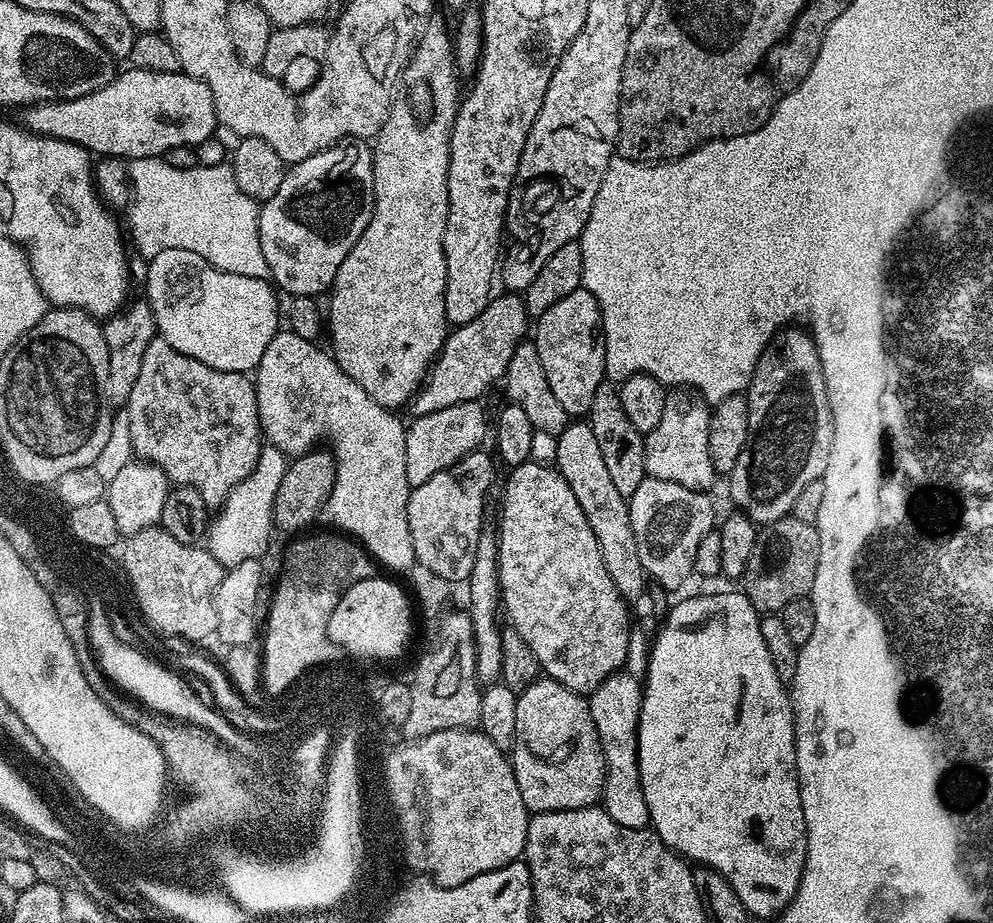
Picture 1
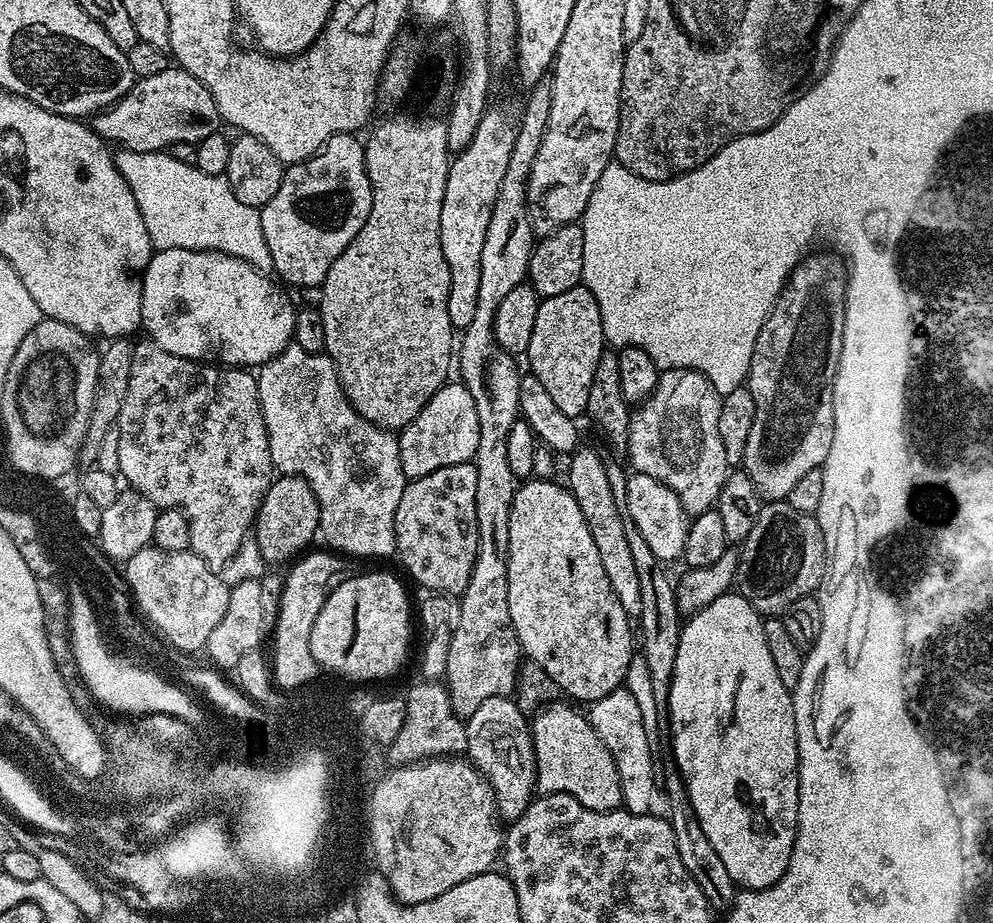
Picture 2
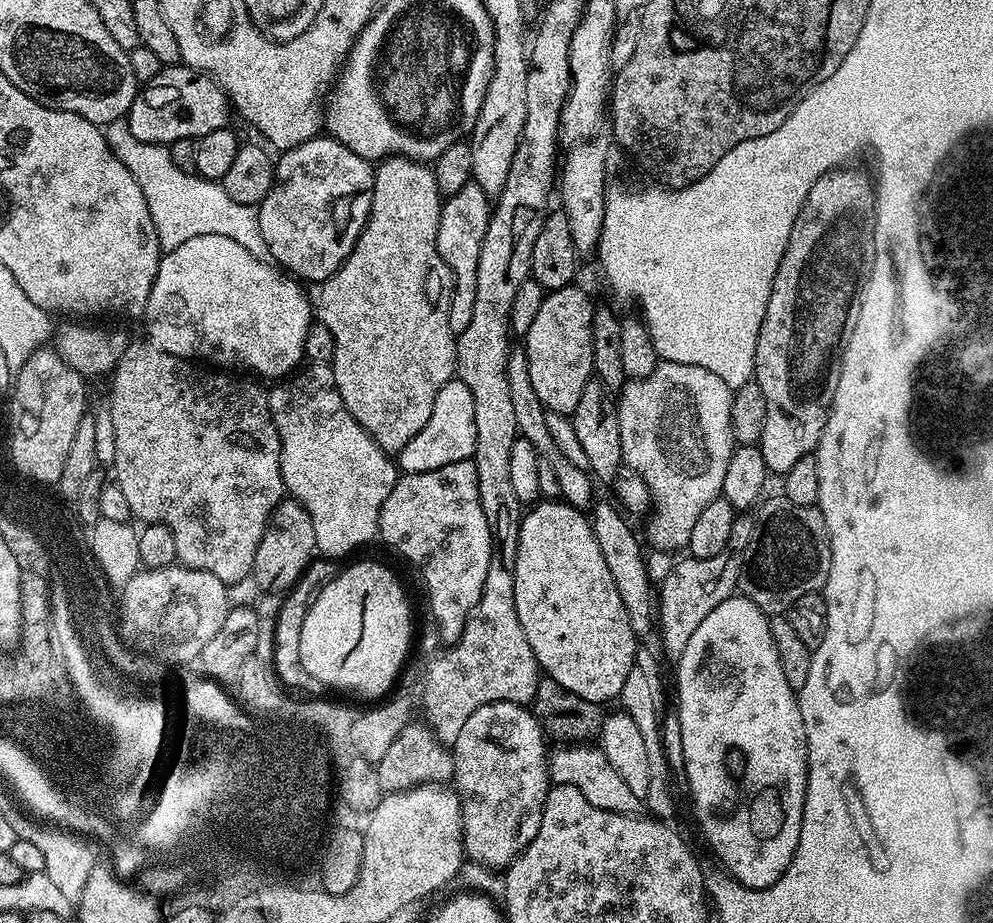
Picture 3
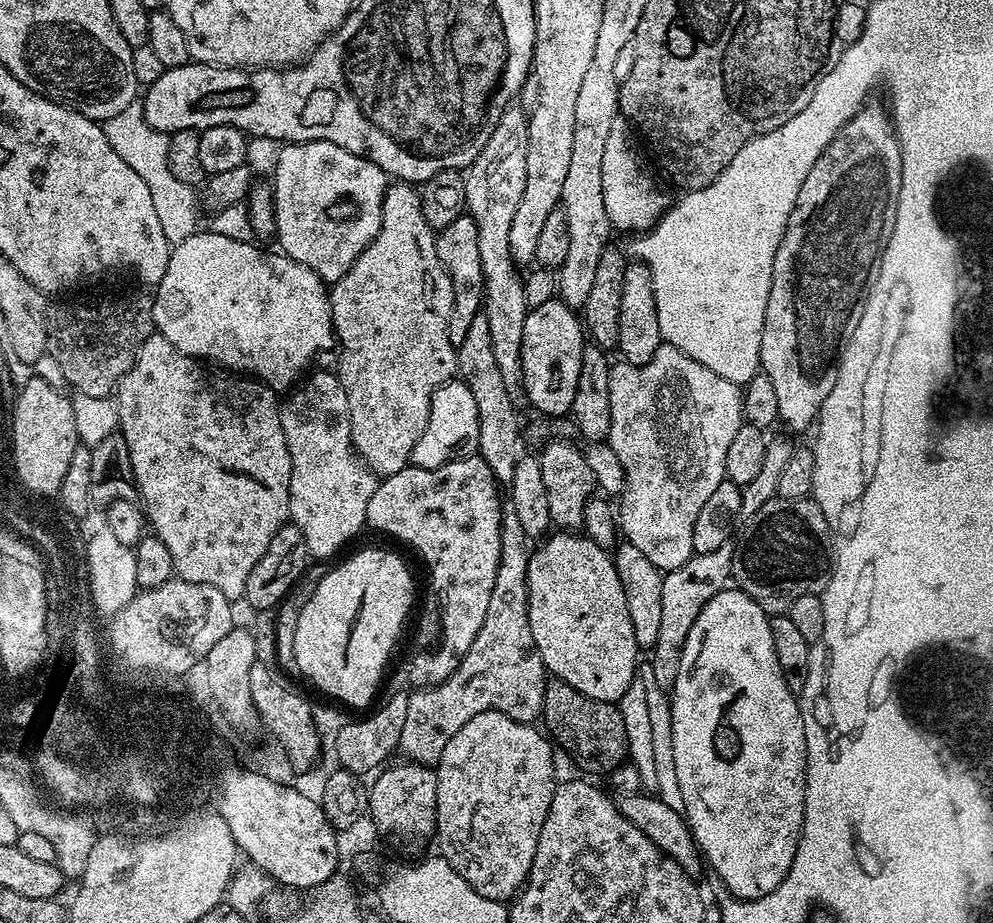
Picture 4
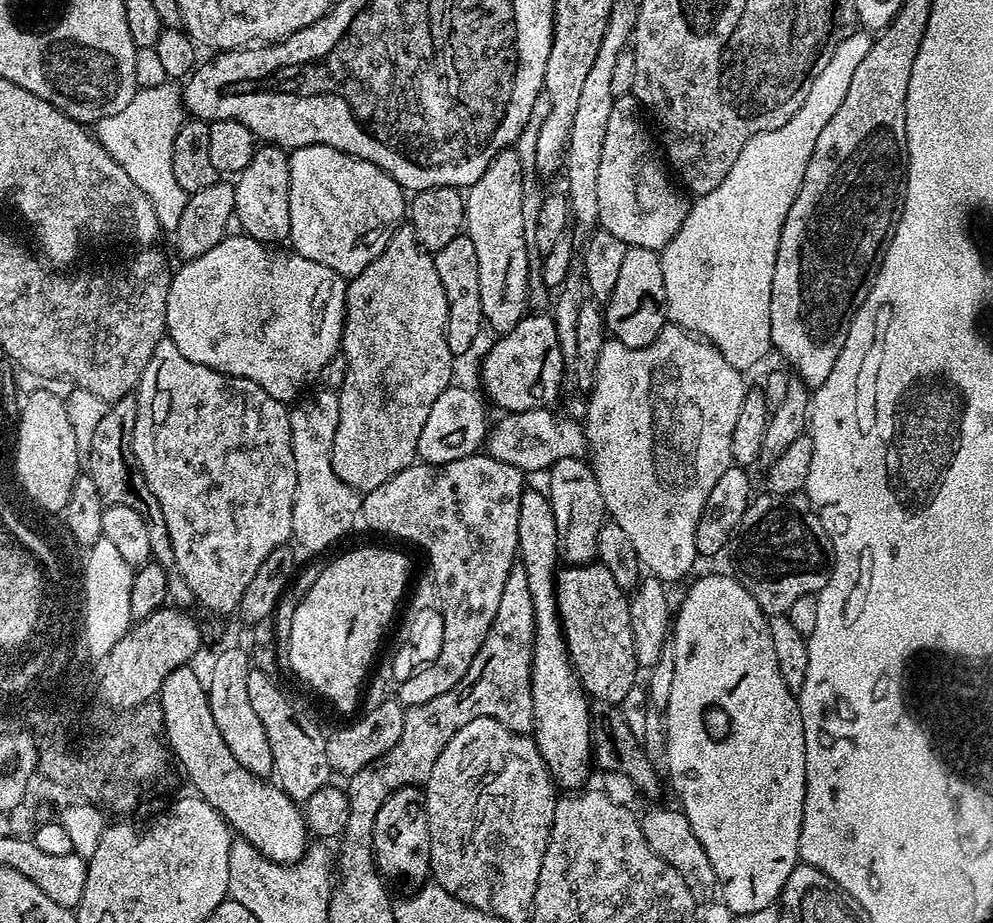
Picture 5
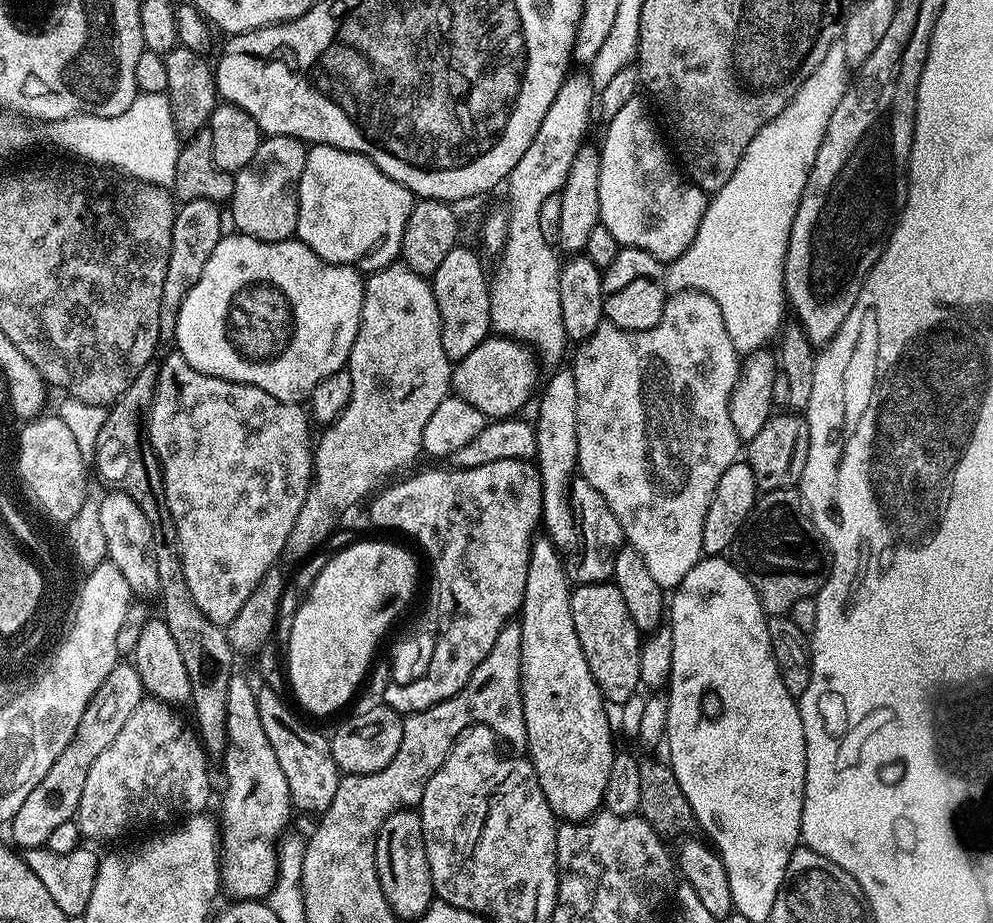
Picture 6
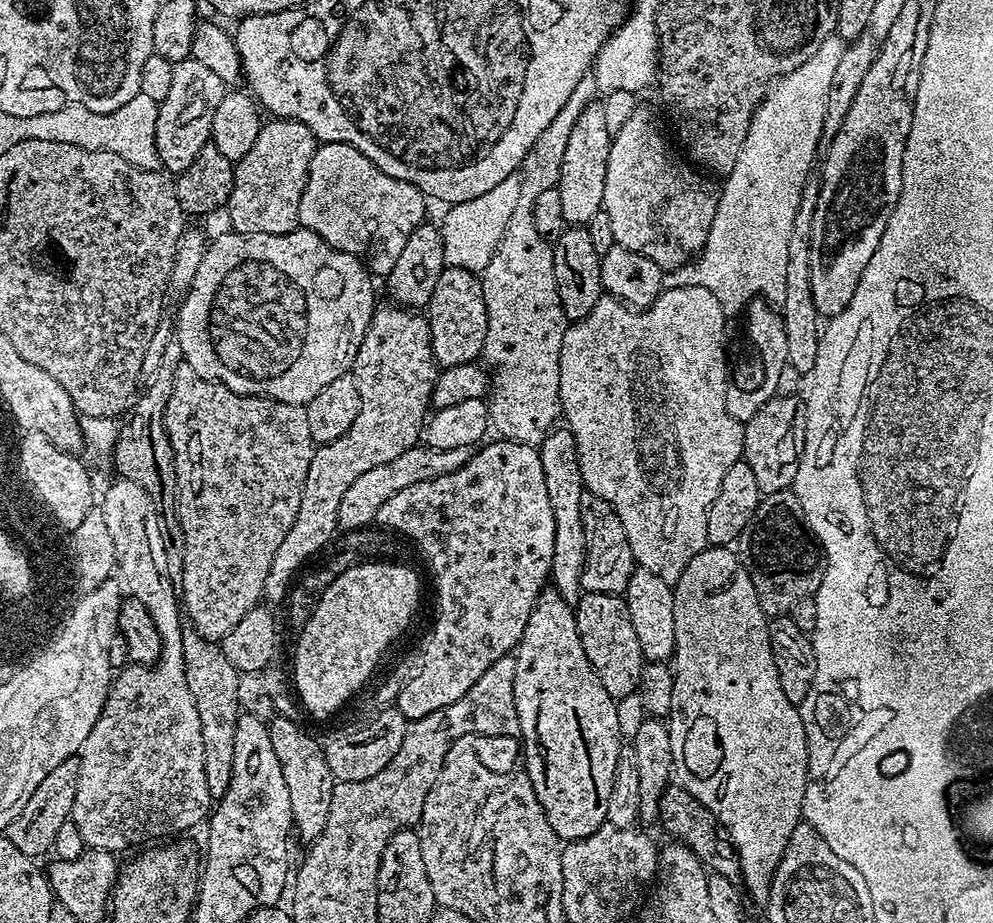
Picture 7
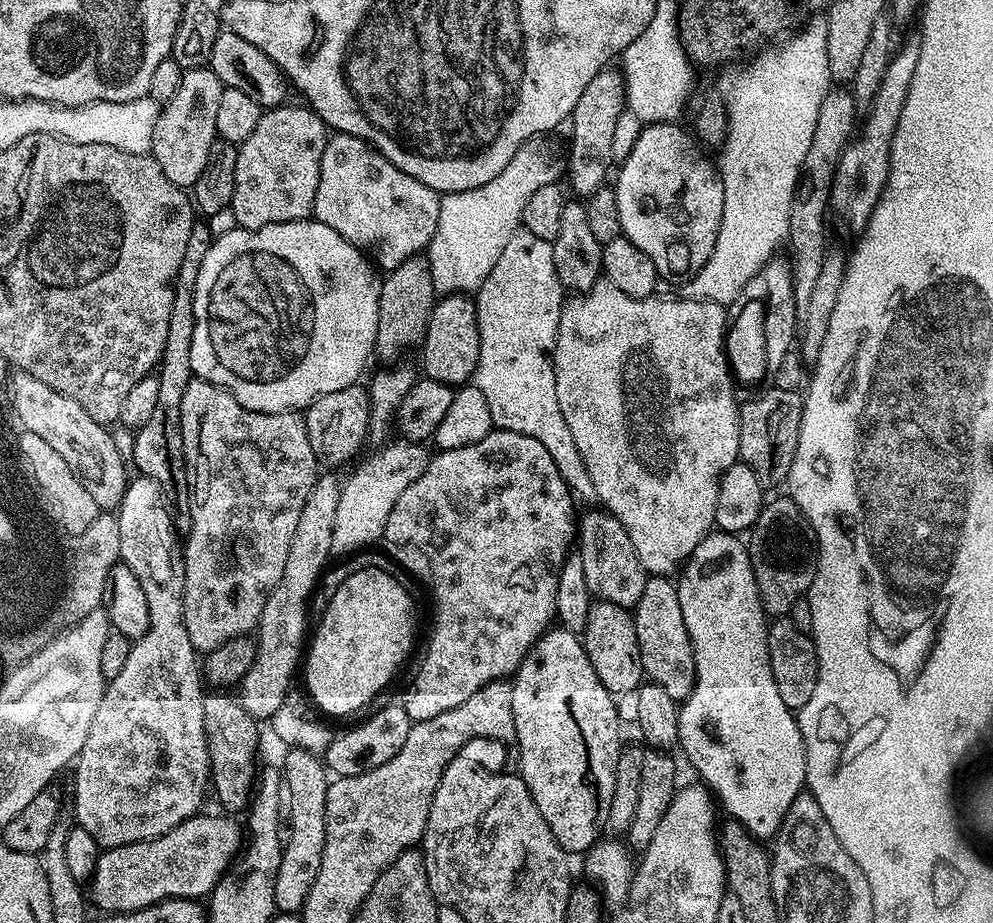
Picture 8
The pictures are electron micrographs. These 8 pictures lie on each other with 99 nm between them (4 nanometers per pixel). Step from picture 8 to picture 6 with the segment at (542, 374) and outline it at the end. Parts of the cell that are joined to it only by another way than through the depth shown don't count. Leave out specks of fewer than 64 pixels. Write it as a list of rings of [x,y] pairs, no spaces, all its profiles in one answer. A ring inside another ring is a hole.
[[[578,71],[565,79],[554,102],[550,102],[550,110],[546,110],[546,118],[542,118],[542,126],[538,126],[538,134],[534,134],[534,142],[530,142],[526,154],[518,158],[518,166],[508,175],[506,242],[498,256],[500,265],[490,276],[491,331],[527,344],[545,365],[551,366],[563,361],[560,359],[564,347],[569,347],[570,341],[562,326],[562,298],[558,290],[562,260],[556,257],[553,241],[542,234],[538,218],[542,214],[542,202],[564,187],[570,162],[574,162],[574,154],[585,143],[588,118],[594,114],[592,77],[587,71]]]

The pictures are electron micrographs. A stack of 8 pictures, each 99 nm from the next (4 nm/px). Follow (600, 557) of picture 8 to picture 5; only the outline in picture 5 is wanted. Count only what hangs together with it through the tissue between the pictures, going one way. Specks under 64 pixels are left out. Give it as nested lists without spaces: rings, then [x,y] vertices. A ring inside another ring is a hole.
[[[559,459],[548,470],[550,478],[546,491],[550,502],[554,506],[554,523],[558,526],[558,546],[565,565],[590,564],[597,559],[598,536],[606,519],[602,490],[598,487],[597,476],[593,474],[591,465],[580,459]]]

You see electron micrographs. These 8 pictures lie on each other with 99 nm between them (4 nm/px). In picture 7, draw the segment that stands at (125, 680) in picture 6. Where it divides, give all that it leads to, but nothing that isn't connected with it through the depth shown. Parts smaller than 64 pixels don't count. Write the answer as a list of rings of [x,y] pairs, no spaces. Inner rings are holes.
[[[69,758],[58,762],[58,766],[54,766],[54,770],[50,770],[50,774],[46,774],[46,778],[42,778],[38,790],[34,790],[34,794],[30,794],[30,798],[26,798],[26,806],[22,806],[18,810],[14,822],[10,822],[10,826],[2,829],[3,835],[7,836],[10,842],[14,842],[14,846],[18,846],[18,850],[22,850],[22,854],[41,858],[40,856],[46,855],[47,852],[49,855],[53,851],[54,838],[58,838],[59,828],[71,817],[74,794],[78,790],[79,773],[79,759]]]

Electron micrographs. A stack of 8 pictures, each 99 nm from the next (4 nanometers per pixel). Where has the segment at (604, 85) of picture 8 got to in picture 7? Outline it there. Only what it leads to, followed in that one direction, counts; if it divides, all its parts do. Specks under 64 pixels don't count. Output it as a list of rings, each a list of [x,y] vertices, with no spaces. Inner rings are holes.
[[[593,102],[587,104],[578,114],[578,122],[574,122],[574,130],[570,130],[570,138],[566,142],[566,154],[560,167],[560,177],[556,183],[558,194],[562,194],[562,218],[568,226],[586,226],[594,214],[598,214],[604,207],[604,195],[606,194],[606,166],[610,158],[610,146],[612,135],[606,128],[606,110],[603,103]]]

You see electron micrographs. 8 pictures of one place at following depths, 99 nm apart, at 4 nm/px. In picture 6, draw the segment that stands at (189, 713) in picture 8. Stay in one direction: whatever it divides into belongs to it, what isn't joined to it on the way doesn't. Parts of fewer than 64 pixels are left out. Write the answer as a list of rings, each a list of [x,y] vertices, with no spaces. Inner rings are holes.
[[[108,490],[98,501],[99,521],[102,522],[103,536],[106,537],[107,559],[118,566],[118,570],[122,570],[122,578],[126,578],[137,597],[155,597],[160,590],[158,562],[154,558],[154,530],[146,514],[142,514],[134,498],[119,490]],[[155,698],[141,700],[134,714],[126,718],[122,730],[118,730],[114,742],[110,742],[110,746],[106,746],[106,750],[94,758],[94,766],[90,766],[90,774],[86,774],[82,802],[74,817],[85,841],[116,840],[126,835],[131,828],[140,828],[143,824],[164,826],[205,811],[204,807],[212,796],[212,780],[208,777],[210,762],[199,735],[190,727],[189,721],[187,724],[176,712],[179,711],[173,705],[164,704]]]

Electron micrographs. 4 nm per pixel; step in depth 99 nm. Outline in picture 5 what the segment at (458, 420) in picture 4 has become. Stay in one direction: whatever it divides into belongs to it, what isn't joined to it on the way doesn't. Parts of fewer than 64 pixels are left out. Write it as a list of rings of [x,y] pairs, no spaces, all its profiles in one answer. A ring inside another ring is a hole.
[[[449,386],[446,390],[442,390],[442,394],[438,394],[426,418],[426,426],[422,426],[416,454],[425,464],[458,462],[458,458],[477,455],[485,443],[490,419],[488,420],[488,412],[484,409],[485,401],[481,393],[456,387]]]

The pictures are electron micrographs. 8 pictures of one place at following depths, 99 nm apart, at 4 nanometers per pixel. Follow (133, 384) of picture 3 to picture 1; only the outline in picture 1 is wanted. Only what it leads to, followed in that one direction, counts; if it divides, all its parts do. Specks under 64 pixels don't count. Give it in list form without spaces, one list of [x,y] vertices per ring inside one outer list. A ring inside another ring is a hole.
[[[159,338],[152,340],[150,346],[146,346],[146,355],[142,358],[142,367],[138,369],[138,379],[134,382],[134,390],[130,390],[130,398],[126,405],[126,415],[130,422],[130,442],[132,451],[141,461],[154,464],[164,471],[169,481],[176,486],[187,486],[198,490],[202,494],[204,503],[209,506],[220,506],[232,488],[242,482],[255,468],[262,449],[262,433],[260,430],[260,415],[256,405],[256,386],[255,383],[243,372],[222,372],[174,350],[165,340]]]

